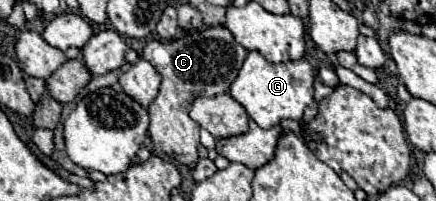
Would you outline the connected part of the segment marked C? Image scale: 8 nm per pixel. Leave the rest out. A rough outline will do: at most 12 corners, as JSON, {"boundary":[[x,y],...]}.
{"boundary":[[223,25],[147,41],[163,77],[147,109],[157,149],[199,159],[189,107],[227,93],[243,49]]}

